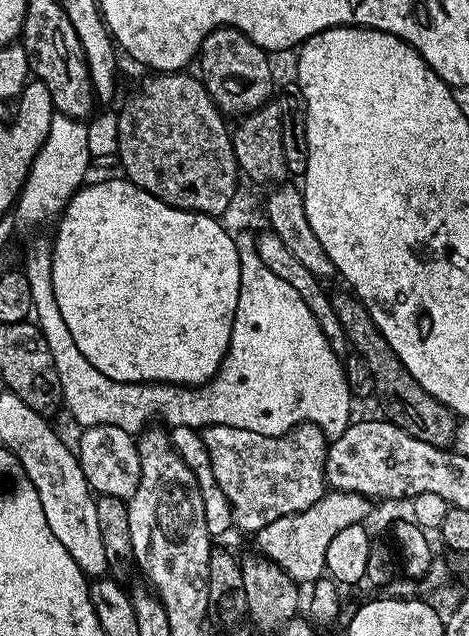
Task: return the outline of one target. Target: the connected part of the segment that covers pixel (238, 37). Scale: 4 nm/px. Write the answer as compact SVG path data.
M220 27L204 38L198 56L199 74L208 96L215 101L221 115L245 117L269 102L268 94L274 91L274 84L267 59L268 55L261 47L254 45L241 31L234 31L231 27Z

